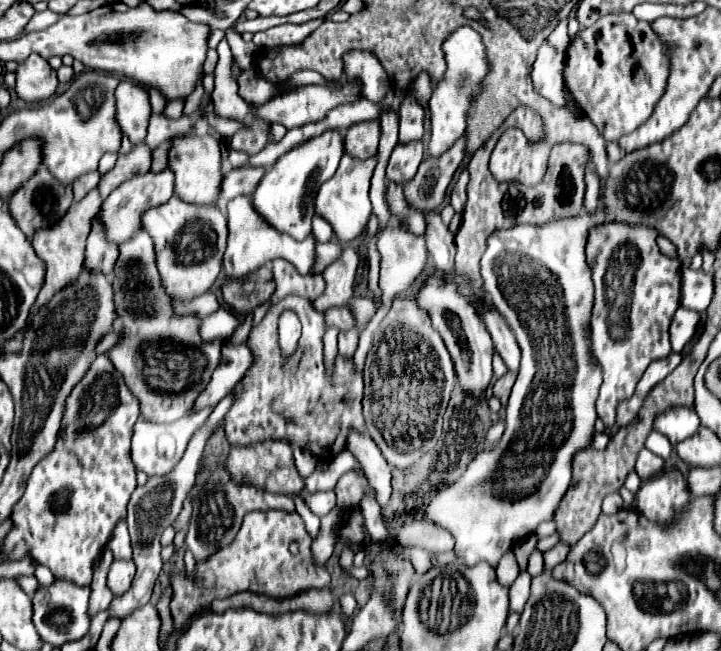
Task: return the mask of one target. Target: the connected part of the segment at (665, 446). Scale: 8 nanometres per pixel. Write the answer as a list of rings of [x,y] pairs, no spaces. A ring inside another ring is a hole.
[[[652,432],[652,434],[648,436],[646,448],[652,450],[656,456],[660,456],[660,458],[664,458],[664,460],[668,460],[670,454],[672,454],[672,444],[670,444],[670,440],[668,440],[664,434],[660,434],[660,432]]]

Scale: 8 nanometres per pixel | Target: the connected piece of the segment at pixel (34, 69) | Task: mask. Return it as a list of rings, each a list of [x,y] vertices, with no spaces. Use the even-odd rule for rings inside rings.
[[[38,54],[28,56],[16,70],[16,94],[26,102],[42,102],[56,94],[56,70]]]

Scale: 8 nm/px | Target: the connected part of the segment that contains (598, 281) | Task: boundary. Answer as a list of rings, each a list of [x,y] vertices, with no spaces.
[[[604,222],[588,230],[588,264],[592,266],[594,280],[594,308],[590,318],[590,340],[592,340],[592,358],[600,366],[604,382],[600,386],[600,394],[596,400],[596,414],[602,418],[606,428],[616,424],[616,408],[622,400],[634,394],[638,380],[650,362],[664,358],[670,354],[668,342],[668,326],[670,320],[680,306],[680,260],[668,258],[660,252],[656,244],[658,232],[654,228],[630,228],[626,224]]]

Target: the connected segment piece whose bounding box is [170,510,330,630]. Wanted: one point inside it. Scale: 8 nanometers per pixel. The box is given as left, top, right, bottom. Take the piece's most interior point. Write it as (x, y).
(259, 560)

